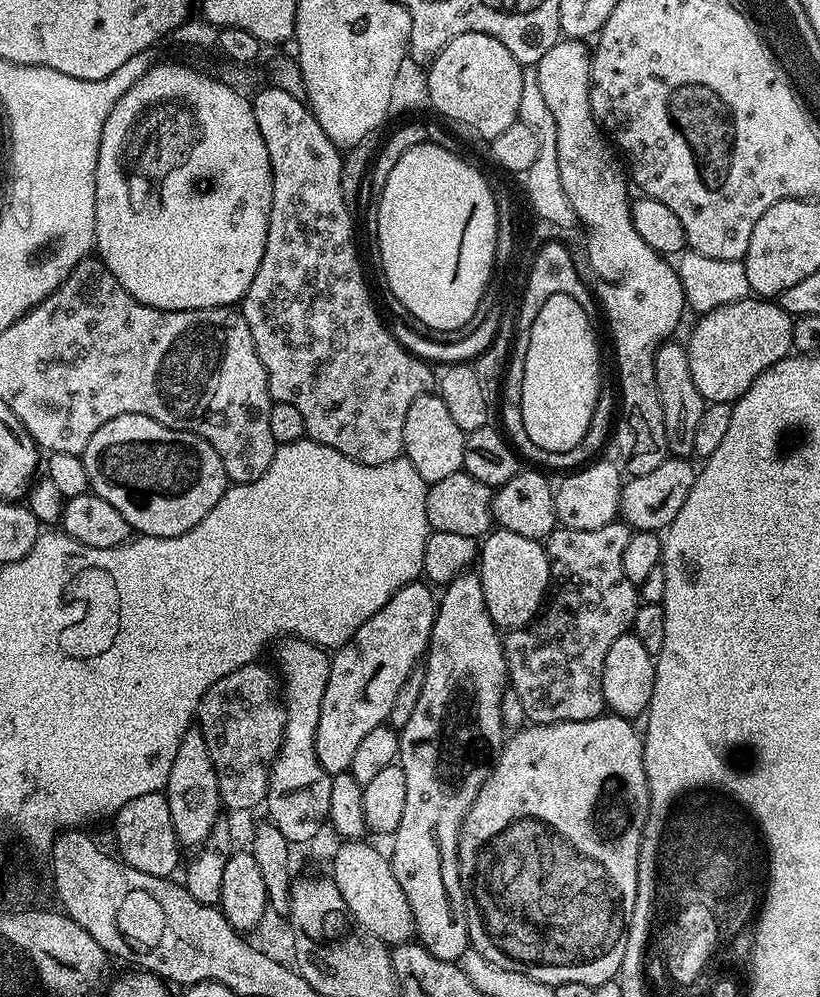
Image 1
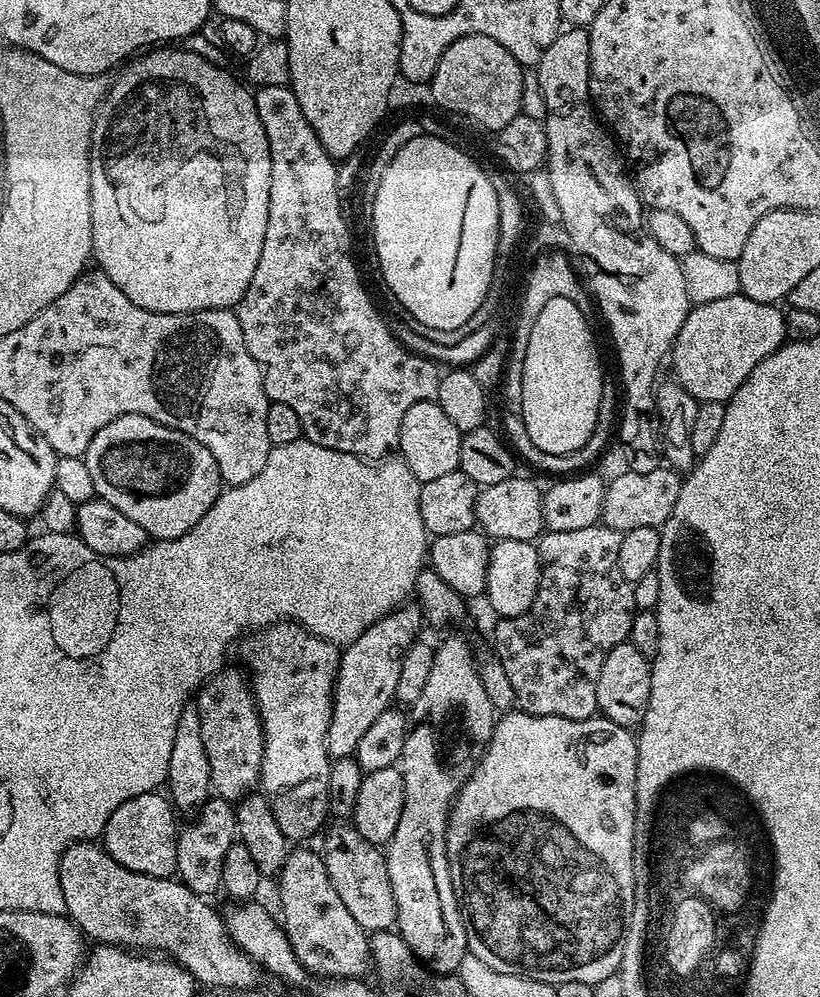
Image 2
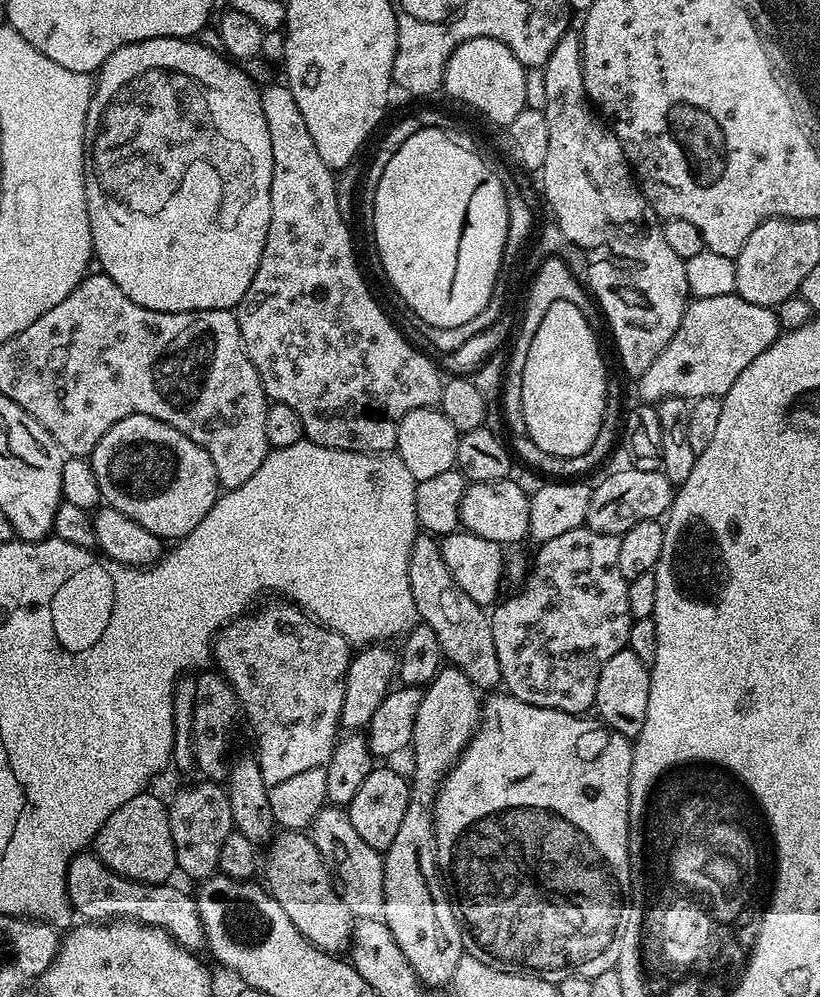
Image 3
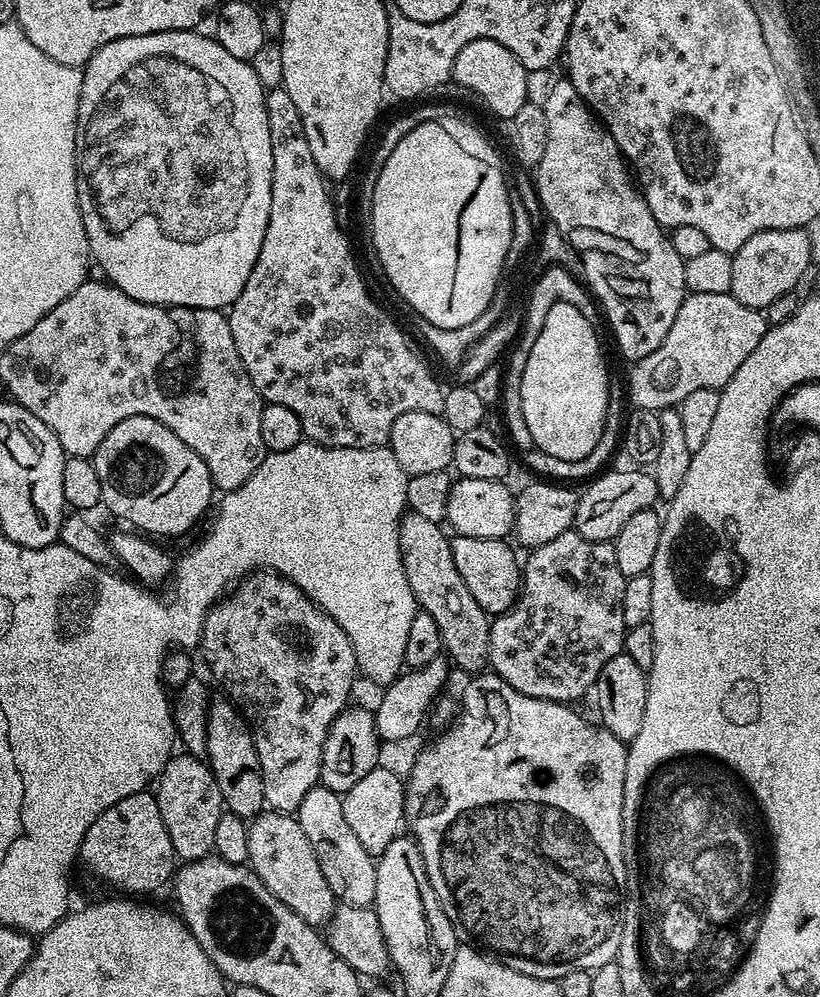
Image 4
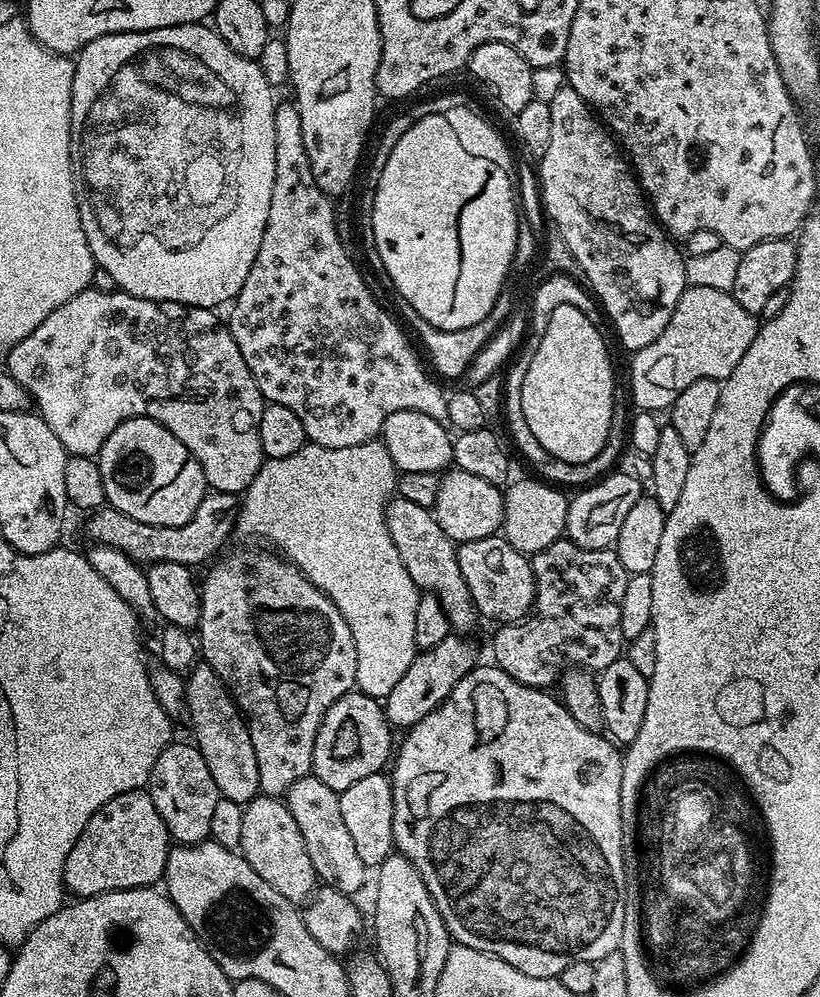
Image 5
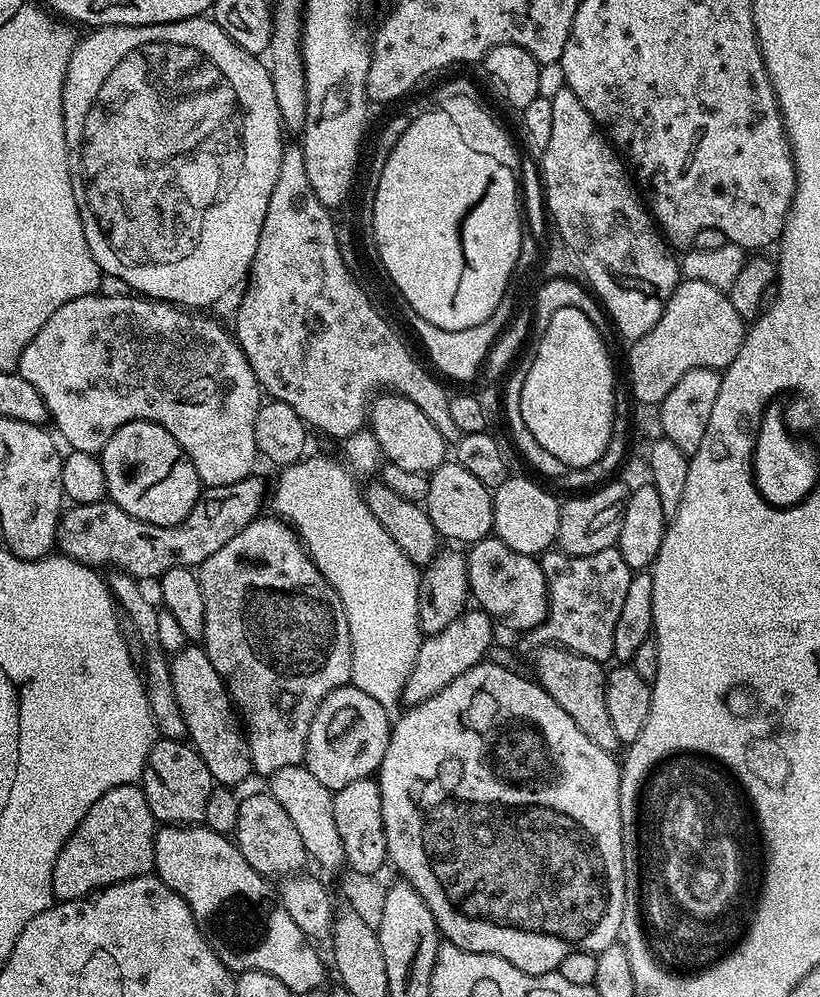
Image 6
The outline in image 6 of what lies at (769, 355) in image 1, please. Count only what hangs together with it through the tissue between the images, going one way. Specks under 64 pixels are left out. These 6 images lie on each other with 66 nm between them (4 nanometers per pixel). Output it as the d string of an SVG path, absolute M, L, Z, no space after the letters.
M681 279L662 310L662 318L629 347L627 379L631 395L656 406L678 386L682 374L695 368L728 368L742 350L745 331L746 321L734 310L727 292L706 286L706 282Z

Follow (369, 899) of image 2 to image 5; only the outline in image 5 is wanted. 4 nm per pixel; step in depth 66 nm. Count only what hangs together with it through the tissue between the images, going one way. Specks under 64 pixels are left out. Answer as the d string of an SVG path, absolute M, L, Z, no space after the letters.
M309 774L289 786L286 803L290 814L294 814L294 822L298 822L298 830L302 830L306 854L310 854L310 862L314 862L317 877L329 888L356 894L364 884L366 869L362 858L358 858L354 838L350 838L350 833L346 831L346 822L342 822L340 793L330 790L326 782Z

